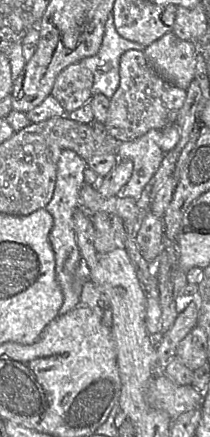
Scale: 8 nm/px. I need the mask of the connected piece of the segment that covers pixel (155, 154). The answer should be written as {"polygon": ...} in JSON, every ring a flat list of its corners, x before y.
{"polygon":[[172,124,163,129,152,129,141,137,132,141,121,143,115,155,119,162,130,160,133,163,133,171,130,179,121,189,120,195,123,197,134,198,137,201,137,206,140,210,148,209,150,199,150,183,154,178,154,174,160,167,166,153,174,149,181,134,179,127]]}

